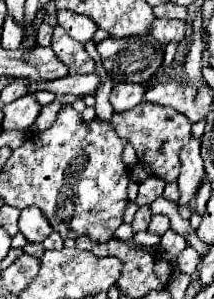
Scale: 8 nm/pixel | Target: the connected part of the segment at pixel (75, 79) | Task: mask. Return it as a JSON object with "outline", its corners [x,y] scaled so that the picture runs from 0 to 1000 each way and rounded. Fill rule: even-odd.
{"outline":[[[453,244],[425,251],[313,251],[257,264],[248,278],[136,278],[136,304],[248,304],[257,318],[444,318],[472,258]]]}

